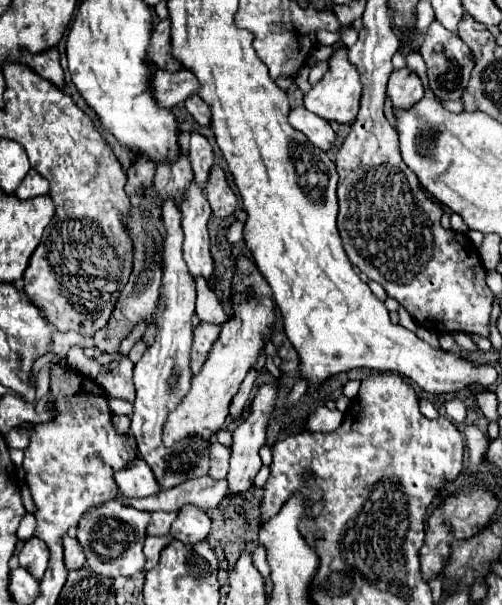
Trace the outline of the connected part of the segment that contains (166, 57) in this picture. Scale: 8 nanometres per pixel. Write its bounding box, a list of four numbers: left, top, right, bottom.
[149,18,181,70]

